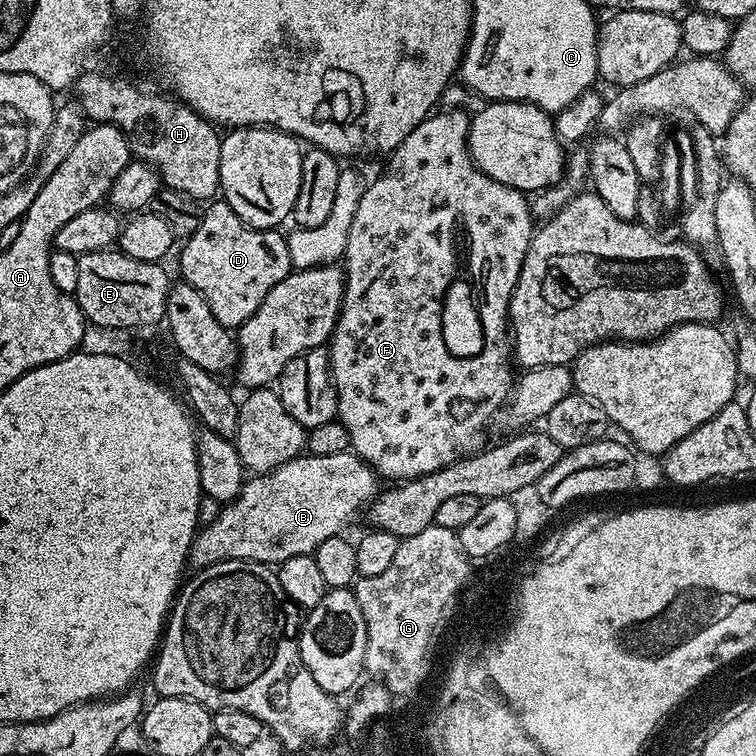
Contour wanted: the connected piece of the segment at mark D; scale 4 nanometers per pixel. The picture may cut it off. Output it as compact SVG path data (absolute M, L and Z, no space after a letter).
M212 202L203 209L198 230L194 230L194 234L183 241L184 249L180 252L183 283L194 286L194 290L198 290L202 298L206 298L206 306L214 310L214 318L218 318L224 328L239 329L240 325L260 309L266 294L270 294L270 290L274 290L274 286L278 286L278 282L282 282L282 278L293 271L287 239L283 235L279 236L280 234L276 230L251 228L249 224L242 222L242 218L238 218L238 214L234 214L234 210L230 210L228 204Z

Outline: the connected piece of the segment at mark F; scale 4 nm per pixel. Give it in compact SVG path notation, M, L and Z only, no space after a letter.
M449 108L433 111L418 127L410 130L408 137L387 157L388 169L376 181L373 179L366 194L362 194L362 202L358 202L358 211L354 213L354 223L350 225L350 238L346 238L342 257L344 297L340 317L327 345L328 365L336 388L336 415L350 434L351 451L361 456L381 477L389 476L392 482L415 480L417 476L437 472L447 464L481 451L485 441L480 431L500 407L501 411L509 403L514 391L513 365L510 363L514 345L510 339L508 307L532 241L534 208L525 193L502 182L494 182L494 178L484 174L472 161L468 152L469 123L467 112Z

